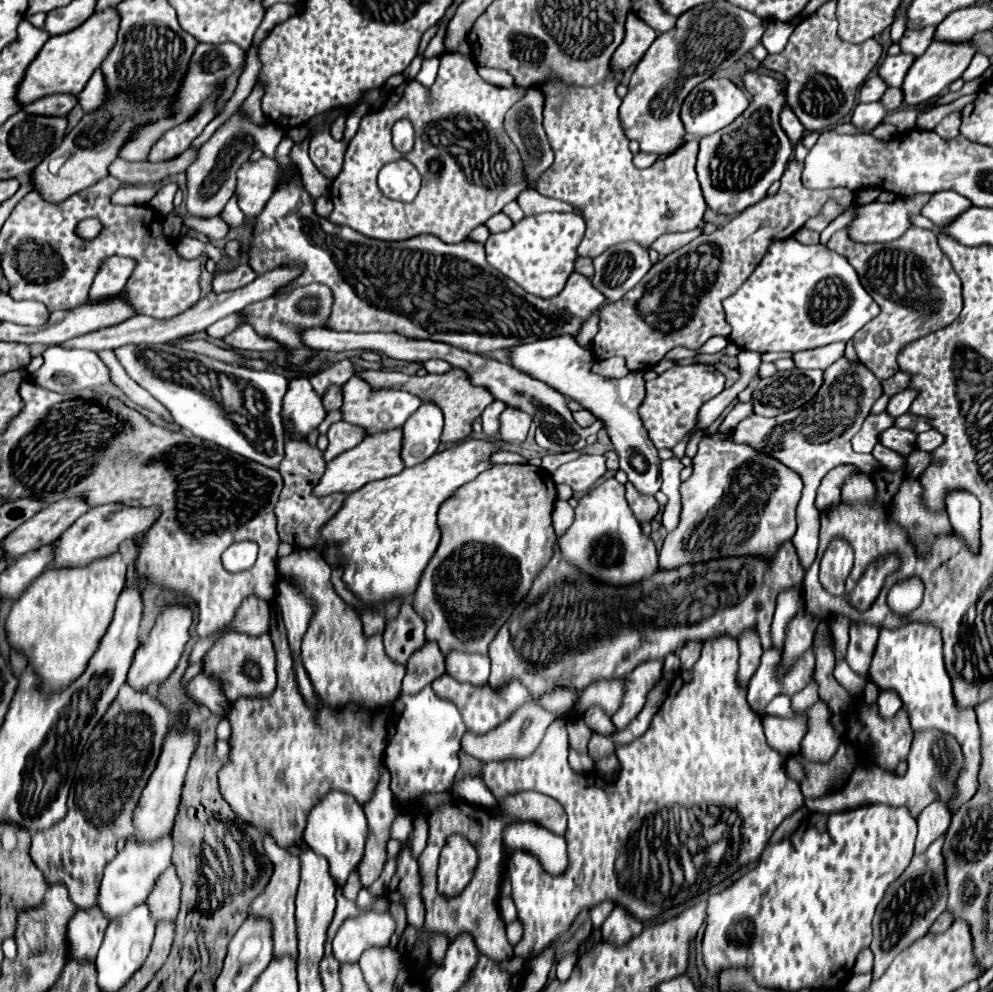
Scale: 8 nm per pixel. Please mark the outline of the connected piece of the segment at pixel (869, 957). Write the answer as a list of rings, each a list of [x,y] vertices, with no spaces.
[[[863,949],[857,957],[857,963],[855,963],[855,973],[871,973],[873,969],[873,953],[871,949]]]

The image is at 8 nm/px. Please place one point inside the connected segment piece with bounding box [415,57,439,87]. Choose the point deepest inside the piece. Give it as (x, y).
(428, 72)

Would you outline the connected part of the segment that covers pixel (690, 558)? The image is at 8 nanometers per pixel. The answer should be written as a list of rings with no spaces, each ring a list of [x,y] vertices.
[[[705,435],[699,451],[693,457],[693,475],[681,483],[681,519],[677,529],[669,531],[659,551],[659,569],[677,569],[697,561],[739,555],[765,555],[773,557],[777,545],[795,535],[795,509],[801,499],[803,481],[797,473],[777,463],[773,457],[761,455],[745,445],[733,445],[731,435]]]

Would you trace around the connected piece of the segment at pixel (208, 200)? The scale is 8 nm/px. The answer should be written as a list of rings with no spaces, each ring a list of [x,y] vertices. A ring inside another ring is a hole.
[[[237,111],[227,123],[223,123],[217,133],[201,147],[197,161],[195,161],[195,185],[187,185],[187,211],[195,217],[213,217],[223,211],[227,201],[231,199],[235,191],[235,171],[241,167],[243,161],[249,159],[249,155],[257,149],[263,151],[265,157],[275,159],[275,151],[279,145],[279,127],[267,125],[257,127],[251,123],[249,117],[243,117],[241,111]]]

